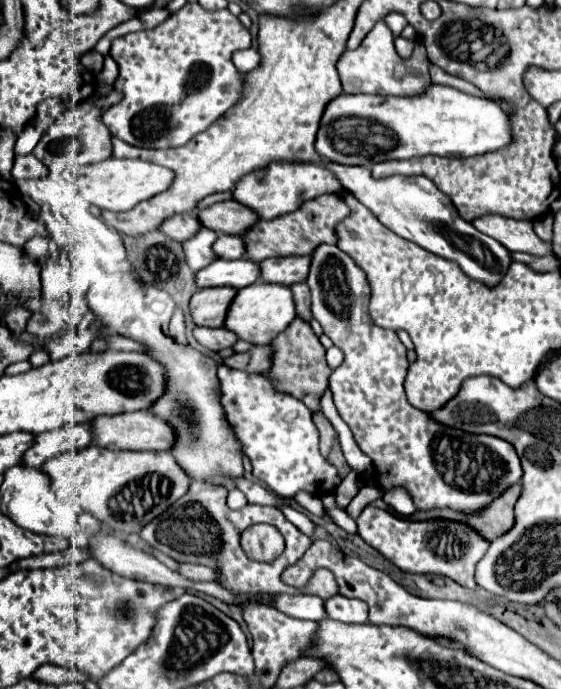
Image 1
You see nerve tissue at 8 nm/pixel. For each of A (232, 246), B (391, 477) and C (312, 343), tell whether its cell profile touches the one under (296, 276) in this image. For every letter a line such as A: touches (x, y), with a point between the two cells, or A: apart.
A: apart
B: touches (309, 267)
C: apart

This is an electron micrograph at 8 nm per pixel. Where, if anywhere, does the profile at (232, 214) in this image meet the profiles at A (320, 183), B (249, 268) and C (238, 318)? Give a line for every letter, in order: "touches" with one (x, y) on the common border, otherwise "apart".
A: touches (247, 206)
B: apart
C: apart

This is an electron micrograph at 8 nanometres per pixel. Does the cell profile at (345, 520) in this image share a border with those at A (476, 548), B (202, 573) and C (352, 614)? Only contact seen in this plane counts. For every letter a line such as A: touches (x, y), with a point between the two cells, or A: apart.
A: touches (356, 526)
B: apart
C: apart

